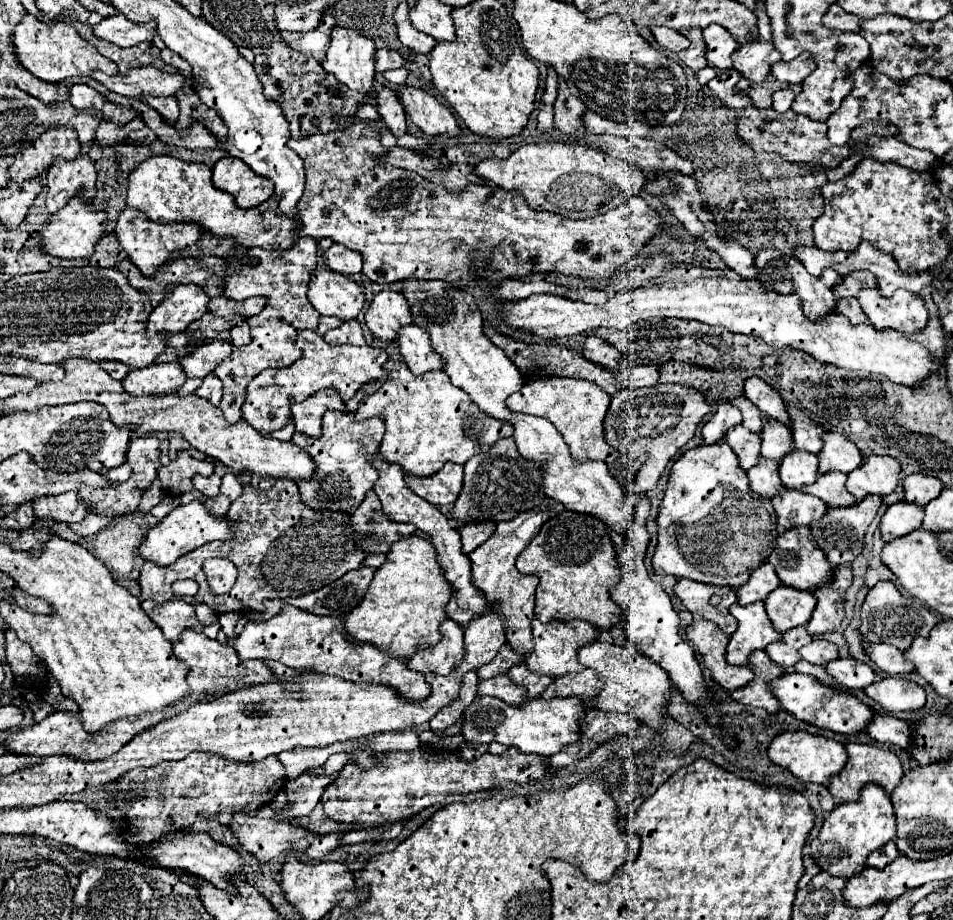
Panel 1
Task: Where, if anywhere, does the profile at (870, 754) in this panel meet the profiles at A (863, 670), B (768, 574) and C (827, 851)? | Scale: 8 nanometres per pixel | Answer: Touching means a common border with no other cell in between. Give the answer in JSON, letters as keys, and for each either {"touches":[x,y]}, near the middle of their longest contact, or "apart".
{"A":"apart","B":"apart","C":{"touches":[862,789]}}

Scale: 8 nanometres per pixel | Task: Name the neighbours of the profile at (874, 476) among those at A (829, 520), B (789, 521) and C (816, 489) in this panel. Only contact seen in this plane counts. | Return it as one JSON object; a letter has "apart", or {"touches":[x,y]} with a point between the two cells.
{"A":{"touches":[869,494]},"B":"apart","C":{"touches":[848,490]}}

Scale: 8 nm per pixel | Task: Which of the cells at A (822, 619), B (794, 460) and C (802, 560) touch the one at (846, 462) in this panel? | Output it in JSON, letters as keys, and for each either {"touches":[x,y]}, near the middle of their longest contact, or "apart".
{"A":"apart","B":{"touches":[817,463]},"C":"apart"}

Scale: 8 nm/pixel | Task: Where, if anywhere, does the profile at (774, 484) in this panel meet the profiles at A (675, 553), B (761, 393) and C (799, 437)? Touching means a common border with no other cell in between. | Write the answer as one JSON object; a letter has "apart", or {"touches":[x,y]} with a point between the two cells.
{"A":{"touches":[752,489]},"B":"apart","C":"apart"}

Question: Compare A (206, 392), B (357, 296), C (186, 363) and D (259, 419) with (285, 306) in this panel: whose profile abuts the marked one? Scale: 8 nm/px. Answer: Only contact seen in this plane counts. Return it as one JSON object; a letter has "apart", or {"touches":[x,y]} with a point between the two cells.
{"A":{"touches":[221,387]},"B":{"touches":[307,296]},"C":{"touches":[223,360]},"D":{"touches":[275,368]}}

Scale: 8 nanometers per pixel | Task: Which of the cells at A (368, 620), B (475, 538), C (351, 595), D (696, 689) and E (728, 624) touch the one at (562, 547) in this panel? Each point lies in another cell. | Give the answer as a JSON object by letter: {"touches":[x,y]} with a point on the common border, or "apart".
{"A":"apart","B":"apart","C":"apart","D":{"touches":[612,597]},"E":"apart"}

